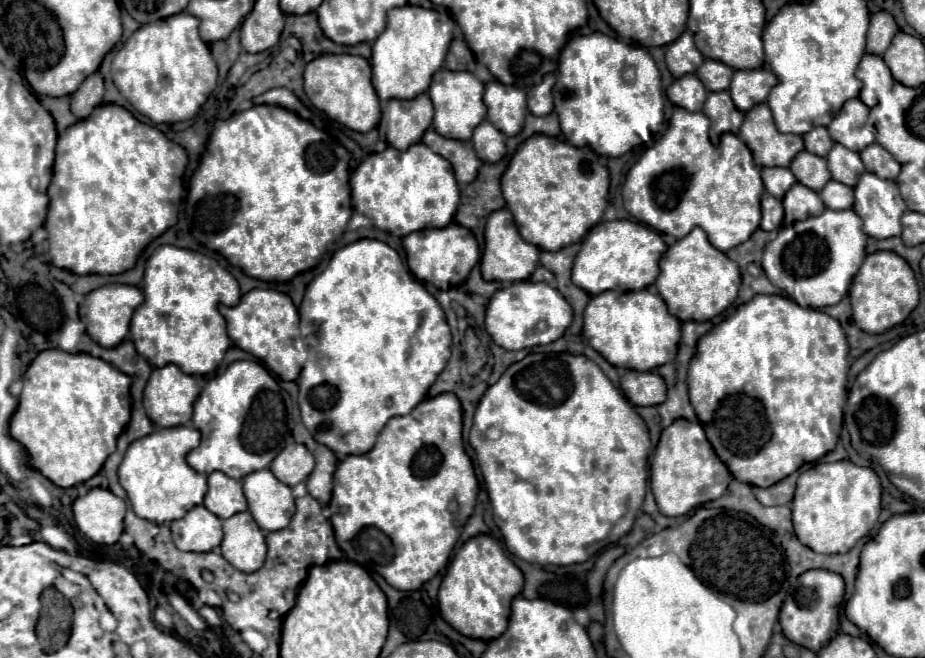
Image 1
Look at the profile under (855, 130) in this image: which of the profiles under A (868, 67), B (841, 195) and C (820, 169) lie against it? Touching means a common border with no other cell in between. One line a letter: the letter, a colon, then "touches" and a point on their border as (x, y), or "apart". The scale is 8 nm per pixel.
A: touches (864, 104)
B: apart
C: apart

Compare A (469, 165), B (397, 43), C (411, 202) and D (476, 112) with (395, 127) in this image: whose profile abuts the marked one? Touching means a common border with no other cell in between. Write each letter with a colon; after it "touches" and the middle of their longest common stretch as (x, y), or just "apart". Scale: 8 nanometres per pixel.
A: touches (423, 133)
B: touches (405, 98)
C: touches (402, 149)
D: touches (429, 98)

